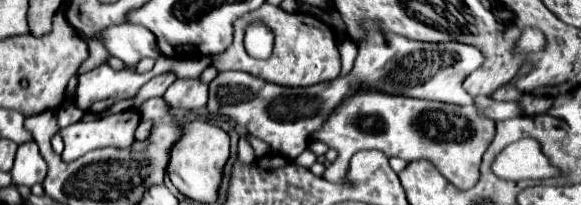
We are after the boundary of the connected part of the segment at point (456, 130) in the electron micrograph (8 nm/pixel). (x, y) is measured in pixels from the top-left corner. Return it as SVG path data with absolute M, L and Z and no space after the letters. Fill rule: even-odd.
M357 91L357 95L349 95L349 99L345 99L341 107L333 111L323 129L313 133L313 139L323 141L337 151L337 159L331 167L338 169L338 172L323 174L323 178L332 183L345 183L349 159L353 153L363 149L379 149L387 157L395 155L405 161L427 157L453 185L459 189L471 189L475 183L469 183L469 175L479 173L481 157L485 153L485 147L493 141L493 135L495 121L483 117L475 103L451 105L383 95L377 91Z

